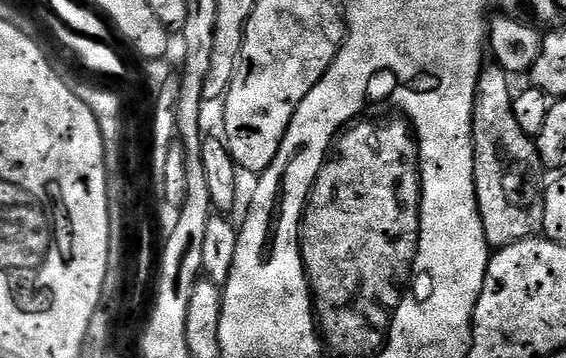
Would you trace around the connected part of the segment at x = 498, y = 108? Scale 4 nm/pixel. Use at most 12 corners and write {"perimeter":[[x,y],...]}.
{"perimeter":[[485,62],[472,110],[476,204],[489,248],[544,230],[546,168]]}

